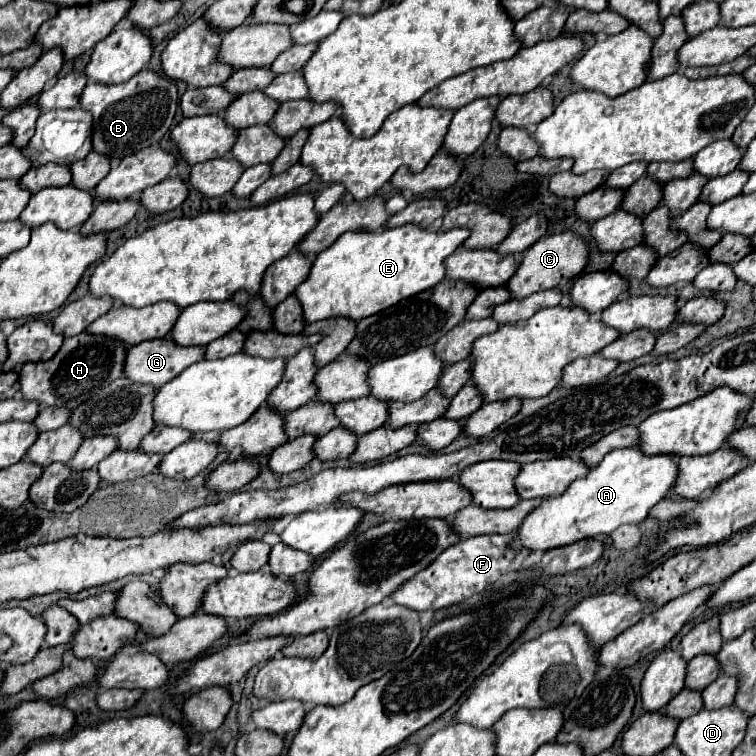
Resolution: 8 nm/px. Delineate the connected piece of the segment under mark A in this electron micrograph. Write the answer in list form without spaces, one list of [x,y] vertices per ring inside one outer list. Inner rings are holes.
[[[638,445],[616,449],[592,467],[588,477],[576,479],[562,495],[556,495],[536,507],[520,525],[512,547],[526,547],[532,551],[548,551],[584,537],[610,535],[622,525],[640,525],[646,521],[650,509],[672,493],[678,477],[678,455],[658,453],[648,455]]]

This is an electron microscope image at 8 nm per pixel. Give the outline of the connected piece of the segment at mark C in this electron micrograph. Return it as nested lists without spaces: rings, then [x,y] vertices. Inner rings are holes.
[[[558,233],[550,237],[538,239],[532,247],[524,251],[524,259],[520,261],[516,273],[504,285],[510,293],[510,299],[524,299],[536,291],[554,289],[560,281],[572,279],[584,271],[588,263],[588,247],[586,241],[574,233]]]

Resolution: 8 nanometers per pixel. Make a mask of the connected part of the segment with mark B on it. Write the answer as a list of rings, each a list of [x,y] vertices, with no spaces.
[[[140,71],[132,79],[120,85],[96,85],[88,81],[80,95],[80,109],[92,113],[92,151],[120,161],[126,155],[158,145],[158,141],[170,131],[172,119],[178,109],[178,89],[170,79],[154,71]]]

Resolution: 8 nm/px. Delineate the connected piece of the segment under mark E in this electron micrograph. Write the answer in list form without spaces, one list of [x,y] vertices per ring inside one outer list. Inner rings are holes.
[[[416,225],[380,233],[344,233],[344,237],[314,257],[308,277],[294,291],[302,305],[304,321],[314,323],[330,317],[360,321],[396,305],[400,299],[434,287],[444,279],[444,257],[452,255],[466,237],[466,229],[438,233]]]

